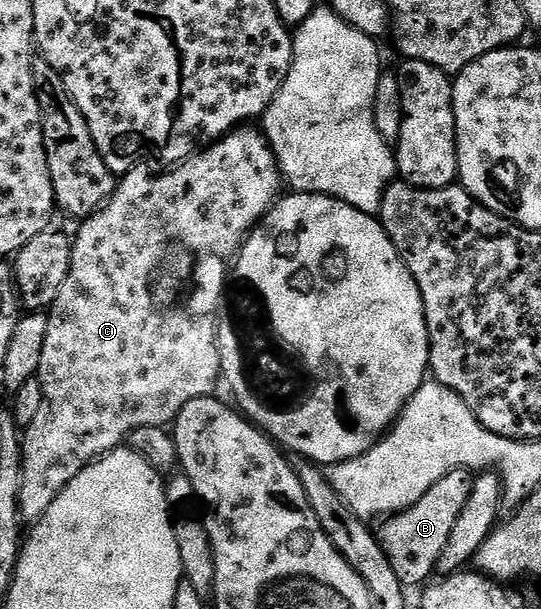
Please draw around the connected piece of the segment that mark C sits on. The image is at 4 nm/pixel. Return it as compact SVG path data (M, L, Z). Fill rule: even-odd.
M241 126L235 132L228 133L215 144L207 145L196 155L189 156L183 164L177 164L171 170L164 170L161 176L147 176L144 170L129 172L117 183L115 192L110 199L99 208L93 216L87 217L84 224L77 230L72 240L72 269L58 290L58 298L52 303L47 313L48 329L46 342L42 344L42 362L38 379L42 386L44 401L42 410L38 410L38 418L23 429L24 461L22 462L22 490L20 491L20 519L25 525L31 526L41 520L50 510L54 498L68 483L77 476L87 464L113 452L127 441L128 436L142 426L162 428L171 425L176 415L186 406L186 402L194 402L194 398L213 395L217 390L216 383L222 380L222 348L218 343L218 324L211 320L216 307L221 307L226 292L216 280L212 280L212 272L208 268L200 268L200 252L204 256L217 256L220 260L231 261L240 255L240 248L248 239L248 233L260 223L272 205L281 199L282 177L276 163L272 147L268 145L268 137L256 126Z

